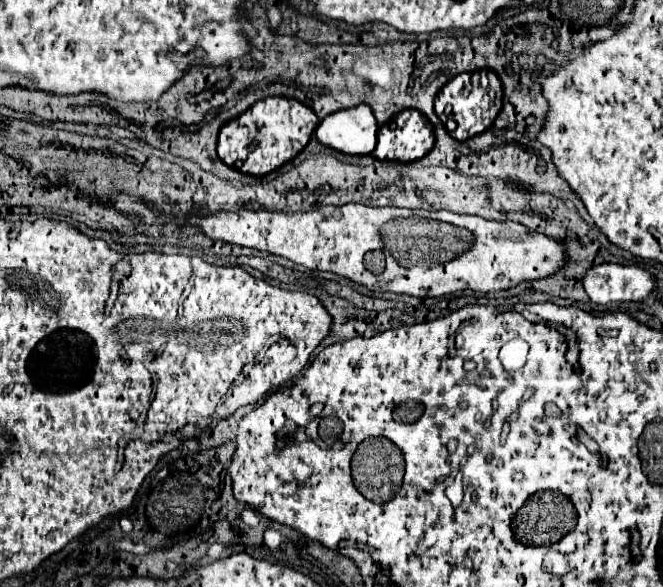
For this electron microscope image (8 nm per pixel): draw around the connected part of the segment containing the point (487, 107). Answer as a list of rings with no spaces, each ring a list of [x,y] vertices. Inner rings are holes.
[[[487,68],[455,76],[439,90],[439,94],[435,98],[435,114],[439,116],[439,120],[443,122],[447,132],[459,142],[465,142],[471,136],[485,132],[493,124],[495,116],[501,112],[501,106],[503,106],[501,82],[499,82],[497,74]]]

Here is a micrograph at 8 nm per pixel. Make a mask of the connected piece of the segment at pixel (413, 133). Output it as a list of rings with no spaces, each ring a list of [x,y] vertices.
[[[418,110],[399,112],[395,116],[395,130],[388,127],[385,124],[378,130],[378,142],[373,156],[379,160],[413,162],[434,147],[434,129]]]

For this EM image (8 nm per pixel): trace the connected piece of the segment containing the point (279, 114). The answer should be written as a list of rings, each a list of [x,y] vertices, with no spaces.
[[[267,98],[253,104],[235,120],[227,122],[219,132],[217,154],[227,164],[243,174],[265,176],[285,162],[293,160],[311,140],[319,118],[305,104],[293,98]]]

